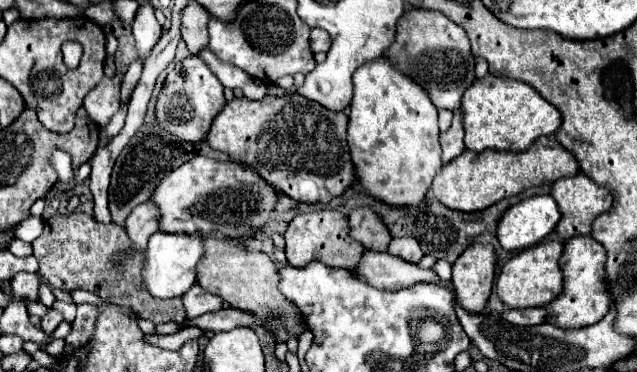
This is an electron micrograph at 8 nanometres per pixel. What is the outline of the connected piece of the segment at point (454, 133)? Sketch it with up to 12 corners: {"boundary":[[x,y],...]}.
{"boundary":[[460,112],[440,134],[442,162],[448,164],[464,152]]}

